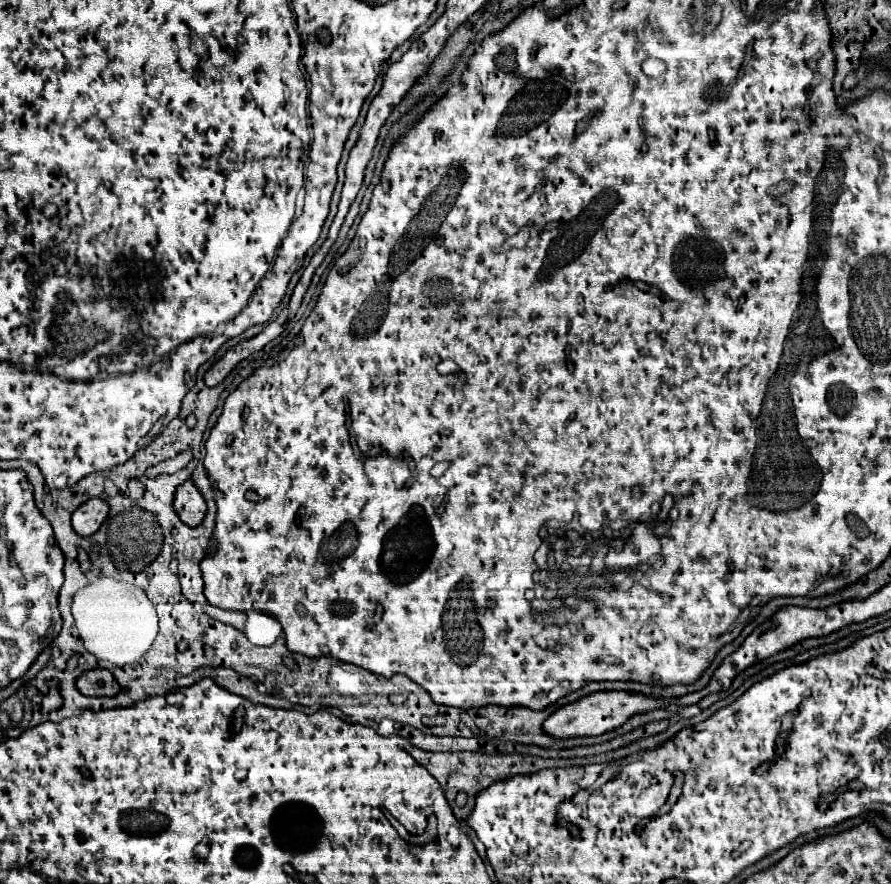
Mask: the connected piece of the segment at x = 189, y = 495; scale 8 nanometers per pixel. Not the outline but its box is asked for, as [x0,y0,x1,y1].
[172,481,206,527]

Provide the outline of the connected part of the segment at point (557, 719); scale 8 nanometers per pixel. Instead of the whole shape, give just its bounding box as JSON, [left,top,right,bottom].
[542,691,660,739]

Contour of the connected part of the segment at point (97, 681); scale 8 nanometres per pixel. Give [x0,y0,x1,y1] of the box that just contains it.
[76,669,118,697]

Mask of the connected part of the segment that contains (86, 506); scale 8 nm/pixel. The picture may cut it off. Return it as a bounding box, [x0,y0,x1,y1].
[72,497,108,537]

